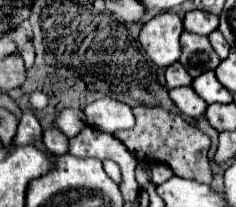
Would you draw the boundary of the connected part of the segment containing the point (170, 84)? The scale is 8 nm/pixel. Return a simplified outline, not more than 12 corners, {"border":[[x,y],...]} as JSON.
{"border":[[179,64],[165,70],[167,88],[189,86],[191,76]]}

